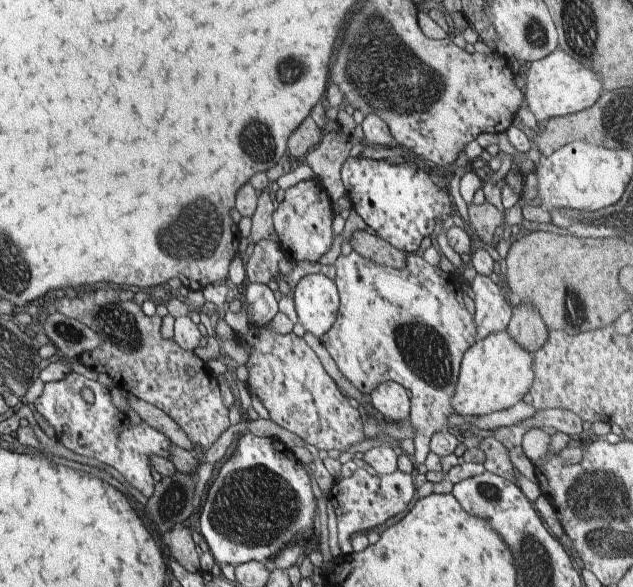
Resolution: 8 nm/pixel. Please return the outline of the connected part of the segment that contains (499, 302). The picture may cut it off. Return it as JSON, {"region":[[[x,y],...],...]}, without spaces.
{"region":[[[477,274],[472,290],[476,309],[473,315],[479,337],[484,338],[490,333],[506,330],[512,318],[513,306],[505,300],[497,284],[489,276]]]}

